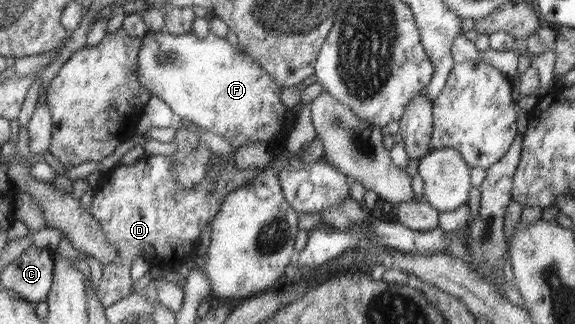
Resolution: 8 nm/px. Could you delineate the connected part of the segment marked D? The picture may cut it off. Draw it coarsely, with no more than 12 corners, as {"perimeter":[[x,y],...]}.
{"perimeter":[[167,155],[105,171],[89,212],[117,260],[101,304],[137,291],[138,257],[177,270],[226,195],[263,170],[214,156],[179,184]]}

